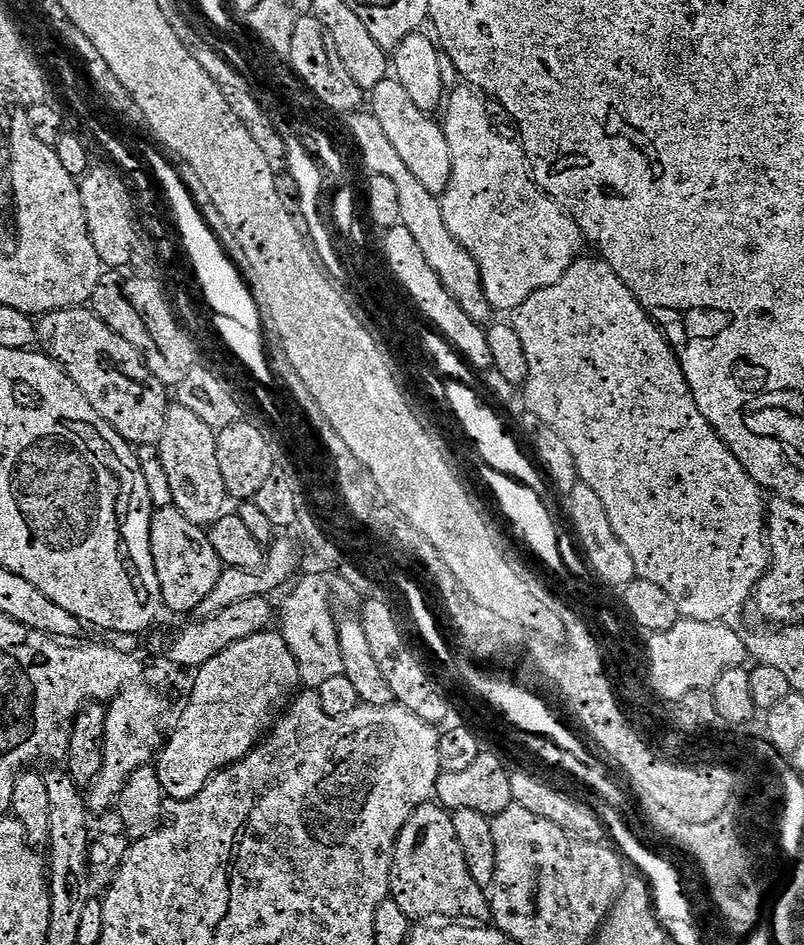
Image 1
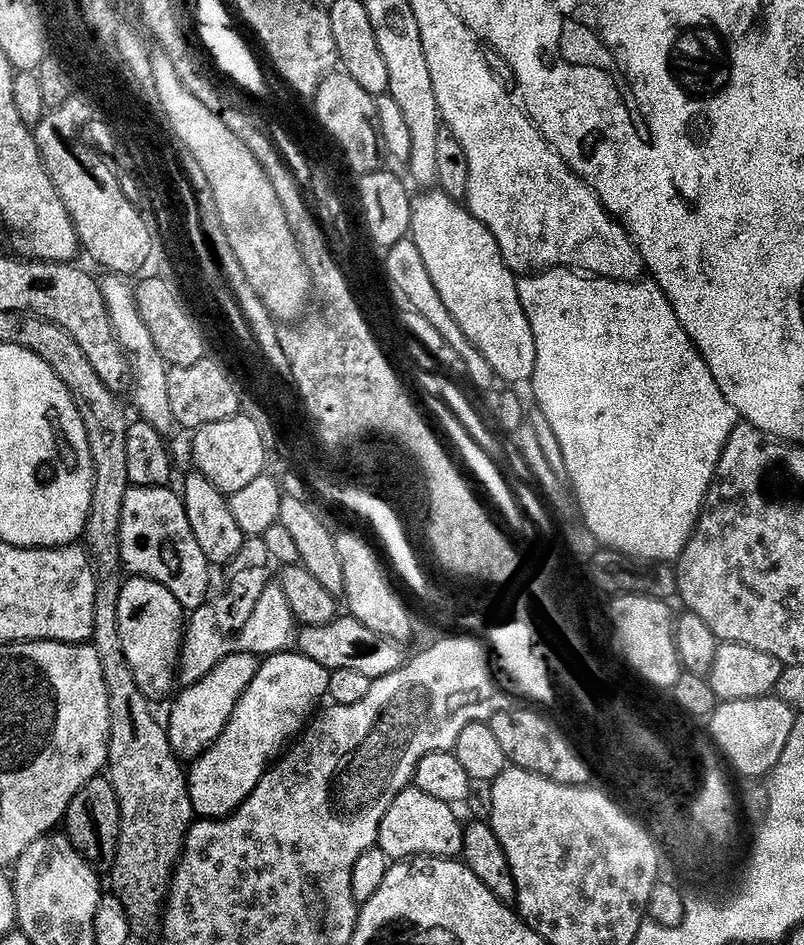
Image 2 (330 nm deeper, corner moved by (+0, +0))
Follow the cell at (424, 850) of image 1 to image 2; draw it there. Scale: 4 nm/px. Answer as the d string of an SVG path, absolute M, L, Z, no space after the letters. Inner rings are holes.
M414 786L402 790L398 798L394 798L394 806L386 810L386 818L380 823L380 839L378 847L388 855L389 860L399 862L413 858L456 858L464 851L464 829L465 825L460 824L456 817L457 809L446 802L438 802L438 798L430 798L430 794L422 794Z

